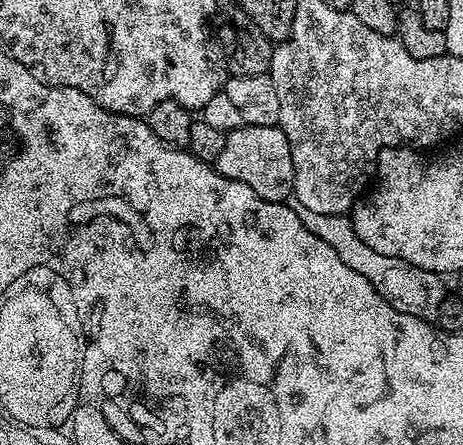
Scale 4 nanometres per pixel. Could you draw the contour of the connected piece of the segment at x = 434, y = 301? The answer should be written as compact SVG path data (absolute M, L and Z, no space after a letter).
M300 205L295 206L295 211L297 216L301 216L301 224L305 224L305 228L309 228L309 232L313 232L313 236L325 240L325 244L329 244L329 248L333 248L333 252L337 252L341 264L346 264L347 267L353 268L353 272L365 276L365 280L369 280L369 284L373 284L377 293L390 306L397 308L397 312L428 320L434 319L441 300L445 296L444 279L440 275L429 272L425 268L417 268L405 260L397 260L393 256L381 256L381 252L373 252L373 248L369 248L369 244L365 244L365 240L361 240L361 236L357 236L347 214L313 212Z

